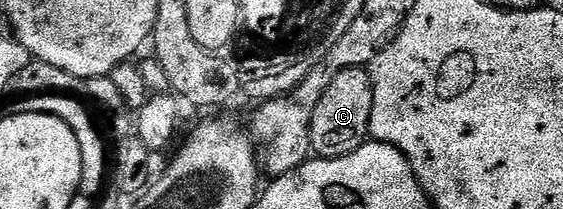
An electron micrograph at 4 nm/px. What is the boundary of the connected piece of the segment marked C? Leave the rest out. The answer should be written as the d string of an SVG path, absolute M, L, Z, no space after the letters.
M363 67L342 69L338 77L334 77L330 89L322 93L322 101L312 114L310 125L310 141L312 151L321 159L346 157L354 153L354 149L361 147L369 138L370 113L374 109L374 93L372 79Z

